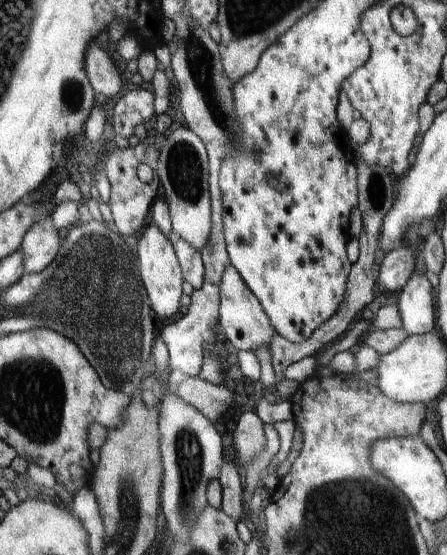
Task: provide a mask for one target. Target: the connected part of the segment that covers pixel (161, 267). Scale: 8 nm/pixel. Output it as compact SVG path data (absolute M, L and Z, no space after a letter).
M162 192L150 206L151 222L144 227L138 235L137 257L141 281L144 284L147 296L151 301L151 307L160 317L170 317L180 309L182 293L181 267L176 257L174 246L171 244L175 238L169 216L169 207L165 202Z

